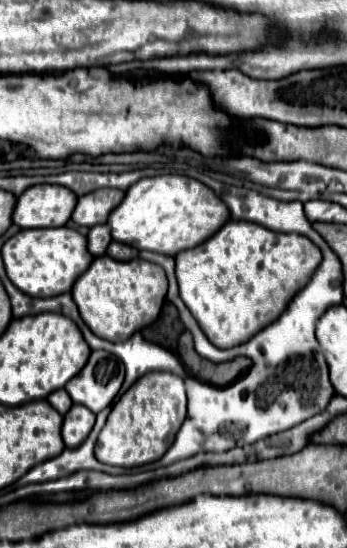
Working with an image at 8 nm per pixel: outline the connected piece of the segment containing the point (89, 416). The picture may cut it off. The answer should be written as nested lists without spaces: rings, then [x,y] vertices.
[[[73,405],[63,417],[63,441],[67,447],[79,447],[95,425],[95,413],[83,405]]]

